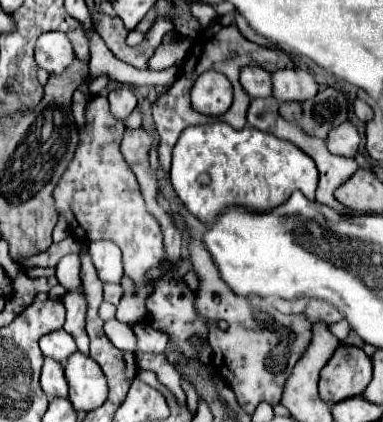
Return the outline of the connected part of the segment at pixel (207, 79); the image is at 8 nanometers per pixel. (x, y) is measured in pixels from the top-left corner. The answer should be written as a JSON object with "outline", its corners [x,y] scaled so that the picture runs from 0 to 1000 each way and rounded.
{"outline":[[[564,168],[527,173],[501,206],[501,254],[527,273],[585,273],[606,249],[606,201]]]}

